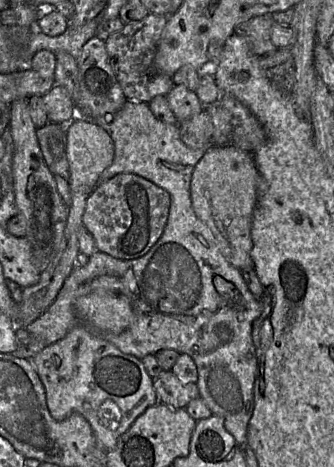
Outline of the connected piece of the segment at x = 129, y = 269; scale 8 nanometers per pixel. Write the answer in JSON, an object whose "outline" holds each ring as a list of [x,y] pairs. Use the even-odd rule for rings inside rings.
{"outline":[[[127,99],[125,105],[115,114],[92,121],[109,133],[115,150],[113,162],[101,173],[98,185],[119,173],[139,175],[169,193],[171,205],[168,219],[161,237],[139,258],[118,259],[100,251],[88,258],[79,254],[77,265],[64,281],[53,303],[25,328],[27,332],[36,331],[36,336],[45,339],[45,345],[48,346],[64,338],[77,324],[74,303],[78,298],[98,289],[127,296],[133,310],[129,327],[119,334],[96,334],[114,344],[121,352],[140,360],[163,349],[173,349],[179,354],[190,356],[198,371],[196,384],[200,397],[212,414],[223,418],[225,429],[238,445],[247,443],[248,424],[254,408],[253,390],[257,369],[252,327],[262,313],[263,303],[249,290],[241,270],[224,257],[210,229],[193,210],[190,194],[192,173],[207,149],[189,148],[181,140],[179,126],[159,120],[148,103],[143,101]]]}

